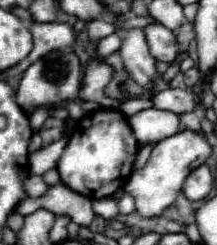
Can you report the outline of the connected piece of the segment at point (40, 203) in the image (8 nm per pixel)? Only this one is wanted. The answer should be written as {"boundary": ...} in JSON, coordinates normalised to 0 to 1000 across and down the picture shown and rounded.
{"boundary":[[[240,755],[221,763],[221,780],[166,812],[101,812],[74,845],[74,869],[92,878],[138,878],[166,853],[221,853],[249,878],[304,878],[323,886],[341,910],[359,918],[415,918],[433,894],[433,861],[424,861],[424,829],[406,804],[359,796],[350,780],[332,780],[323,763],[295,755]]]}

